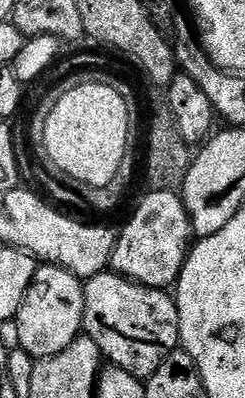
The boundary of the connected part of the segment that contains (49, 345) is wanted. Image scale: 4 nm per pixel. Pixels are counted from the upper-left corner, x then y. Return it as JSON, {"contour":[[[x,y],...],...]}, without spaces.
{"contour":[[[39,264],[16,318],[20,327],[20,343],[23,351],[35,359],[60,355],[60,351],[64,351],[64,347],[68,347],[83,332],[82,316],[85,306],[83,278],[77,277],[63,265]]]}

